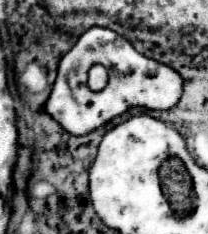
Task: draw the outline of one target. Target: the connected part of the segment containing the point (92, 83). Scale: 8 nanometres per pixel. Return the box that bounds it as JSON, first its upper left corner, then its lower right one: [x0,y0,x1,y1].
[89,64,108,92]

